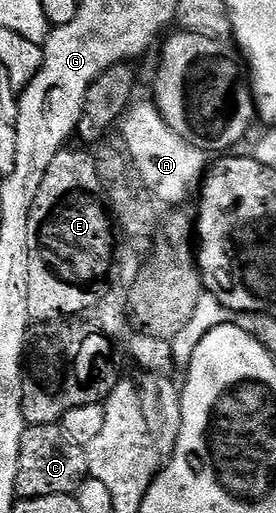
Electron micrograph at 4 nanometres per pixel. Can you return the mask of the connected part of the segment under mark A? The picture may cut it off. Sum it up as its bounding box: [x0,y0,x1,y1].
[122,101,209,205]

